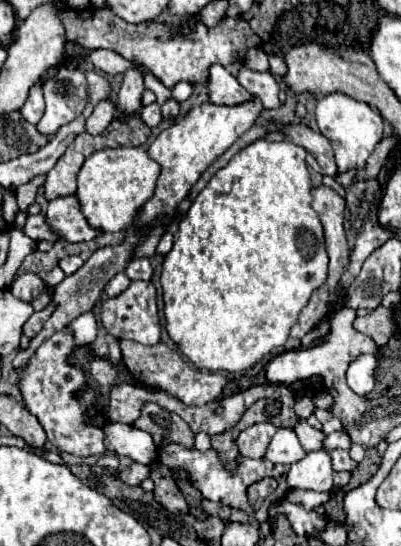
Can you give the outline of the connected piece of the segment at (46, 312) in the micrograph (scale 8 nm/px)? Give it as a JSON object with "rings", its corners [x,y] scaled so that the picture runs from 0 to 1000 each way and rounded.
{"rings":[[[130,553],[120,564],[110,564],[105,571],[85,571],[85,575],[70,582],[70,590],[60,593],[55,619],[50,619],[50,637],[65,637],[70,626],[105,604],[105,597],[110,597],[110,590],[125,582],[130,568],[135,568],[135,553]]]}

